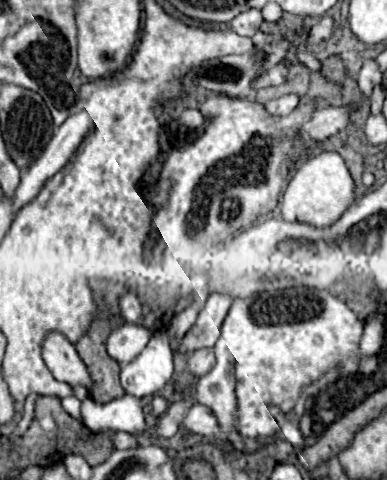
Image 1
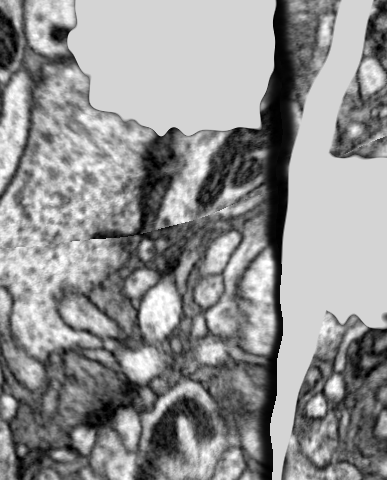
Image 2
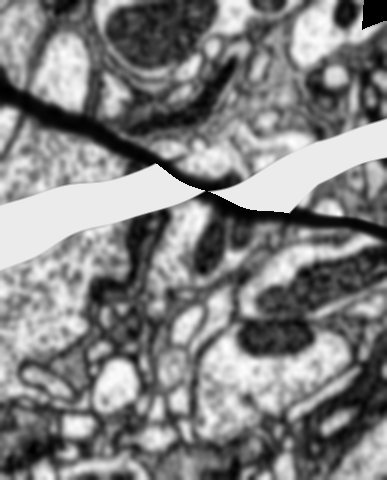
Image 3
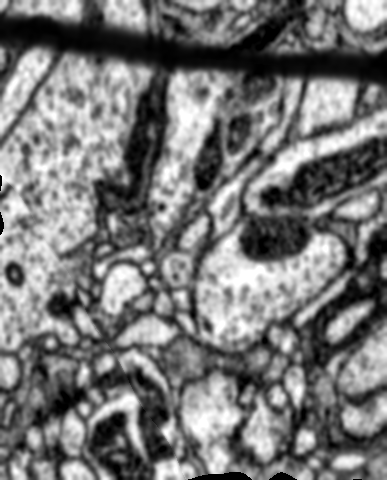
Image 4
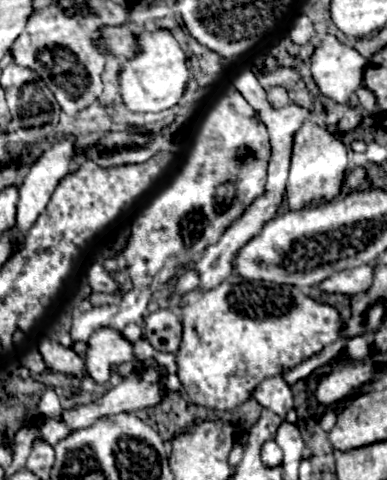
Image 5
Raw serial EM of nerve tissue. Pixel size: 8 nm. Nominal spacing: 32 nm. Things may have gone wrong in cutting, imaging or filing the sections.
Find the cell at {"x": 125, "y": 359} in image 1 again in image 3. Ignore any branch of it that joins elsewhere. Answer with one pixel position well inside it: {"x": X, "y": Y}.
{"x": 103, "y": 348}

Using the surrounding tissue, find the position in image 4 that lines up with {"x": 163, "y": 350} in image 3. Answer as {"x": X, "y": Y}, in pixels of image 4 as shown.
{"x": 169, "y": 255}

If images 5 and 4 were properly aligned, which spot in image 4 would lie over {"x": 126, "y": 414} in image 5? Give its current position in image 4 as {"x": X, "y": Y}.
{"x": 136, "y": 351}

